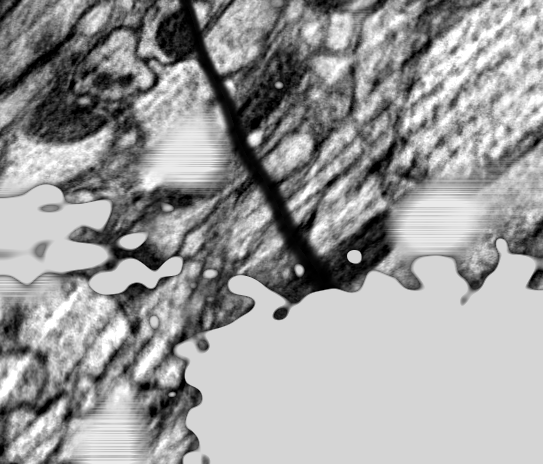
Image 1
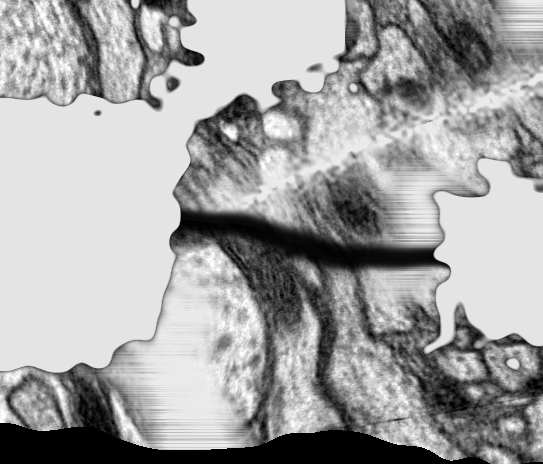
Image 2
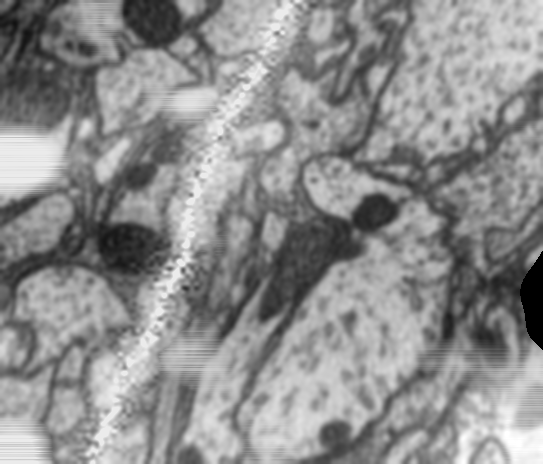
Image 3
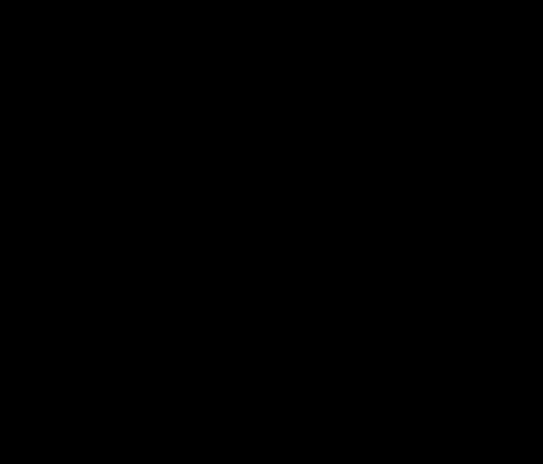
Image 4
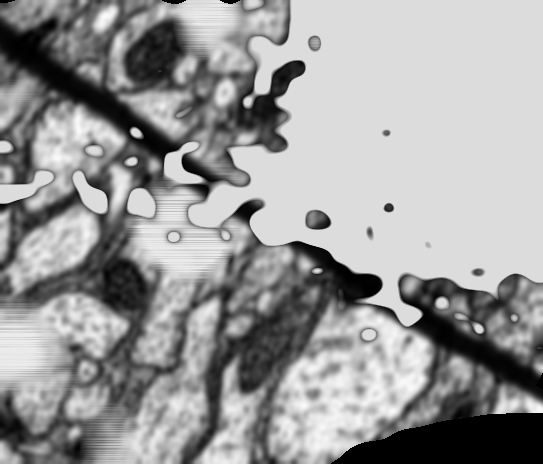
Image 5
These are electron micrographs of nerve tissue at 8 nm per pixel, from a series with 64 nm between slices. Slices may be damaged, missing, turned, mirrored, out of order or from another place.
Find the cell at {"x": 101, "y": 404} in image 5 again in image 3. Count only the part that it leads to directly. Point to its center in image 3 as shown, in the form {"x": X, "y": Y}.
{"x": 68, "y": 406}

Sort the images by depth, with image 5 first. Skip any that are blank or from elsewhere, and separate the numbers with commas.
5, 2, 1, 3

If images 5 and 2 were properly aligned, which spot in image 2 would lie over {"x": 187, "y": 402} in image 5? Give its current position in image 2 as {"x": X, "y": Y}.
{"x": 349, "y": 360}

